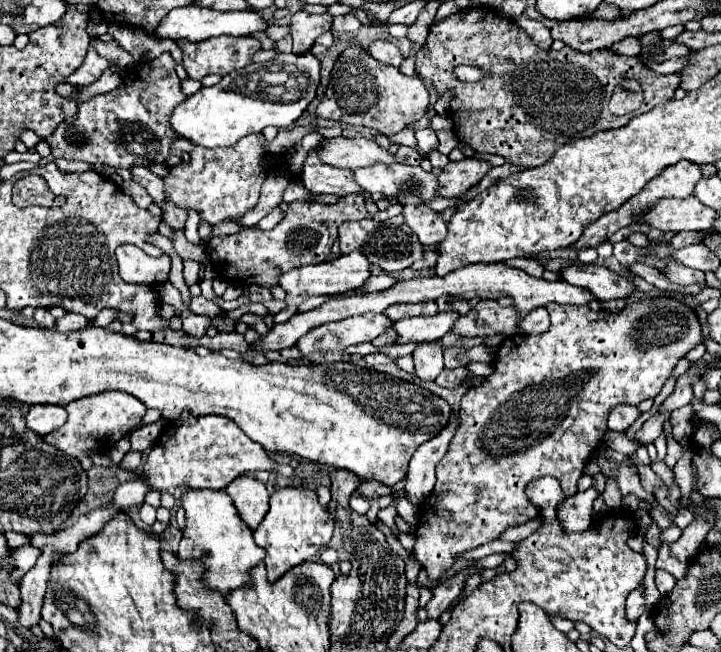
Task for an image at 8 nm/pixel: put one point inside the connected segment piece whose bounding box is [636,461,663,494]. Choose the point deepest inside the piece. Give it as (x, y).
(650, 481)

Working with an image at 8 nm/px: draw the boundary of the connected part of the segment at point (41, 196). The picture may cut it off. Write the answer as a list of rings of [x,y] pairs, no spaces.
[[[29,174],[21,180],[15,182],[13,186],[13,202],[19,208],[27,208],[27,206],[39,205],[45,207],[52,207],[62,205],[65,198],[56,197],[47,182],[37,174]]]

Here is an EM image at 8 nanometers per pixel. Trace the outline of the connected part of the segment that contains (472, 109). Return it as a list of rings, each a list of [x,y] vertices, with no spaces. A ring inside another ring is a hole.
[[[487,6],[477,8],[465,8],[457,14],[447,16],[447,20],[431,26],[429,38],[421,54],[415,56],[415,70],[421,78],[431,80],[435,86],[439,98],[445,94],[445,90],[453,92],[453,100],[449,102],[449,112],[455,124],[455,132],[461,142],[467,142],[481,154],[499,154],[509,164],[519,164],[523,168],[543,166],[559,146],[593,136],[599,130],[611,130],[625,126],[631,118],[615,118],[609,114],[609,100],[615,84],[635,78],[641,82],[645,92],[645,112],[653,110],[655,106],[667,102],[673,98],[673,92],[679,86],[681,76],[679,74],[667,74],[659,76],[651,70],[647,70],[637,58],[633,56],[619,56],[609,50],[593,50],[589,54],[571,50],[569,46],[561,50],[541,50],[535,46],[535,42],[517,26],[515,20],[505,20],[499,16],[493,16]],[[457,64],[469,64],[483,68],[485,78],[479,82],[459,82],[453,76],[453,68]]]

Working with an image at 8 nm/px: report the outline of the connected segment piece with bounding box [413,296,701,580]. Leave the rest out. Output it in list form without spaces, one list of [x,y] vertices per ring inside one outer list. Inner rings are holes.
[[[663,296],[663,298],[653,298],[653,300],[643,300],[643,302],[635,302],[629,300],[627,306],[621,312],[593,312],[589,306],[559,306],[555,302],[551,302],[551,306],[545,306],[547,312],[551,314],[551,328],[545,334],[539,336],[527,336],[527,334],[515,334],[509,336],[501,342],[501,348],[495,354],[495,370],[489,378],[485,378],[485,382],[481,386],[473,386],[465,392],[463,400],[461,400],[461,410],[459,410],[459,428],[451,440],[449,452],[443,456],[443,460],[437,466],[437,482],[431,490],[431,494],[423,500],[423,504],[417,506],[419,510],[419,528],[415,534],[415,548],[413,554],[417,556],[417,560],[423,564],[423,568],[427,570],[431,580],[441,578],[443,574],[447,574],[447,570],[453,568],[455,564],[455,556],[465,552],[465,550],[473,550],[479,544],[497,540],[507,528],[511,526],[519,526],[525,524],[533,518],[537,518],[537,506],[529,502],[529,498],[525,496],[525,488],[529,482],[541,478],[541,476],[553,476],[559,480],[561,490],[565,496],[573,496],[577,492],[577,480],[583,474],[583,468],[589,460],[589,456],[603,444],[603,434],[607,430],[607,414],[613,406],[619,404],[631,404],[631,406],[639,406],[643,400],[653,398],[661,392],[665,380],[671,376],[671,370],[675,368],[675,364],[701,342],[701,326],[699,320],[695,316],[695,312],[685,306],[683,302]]]

